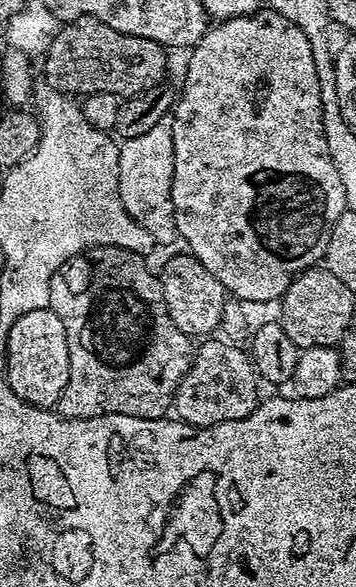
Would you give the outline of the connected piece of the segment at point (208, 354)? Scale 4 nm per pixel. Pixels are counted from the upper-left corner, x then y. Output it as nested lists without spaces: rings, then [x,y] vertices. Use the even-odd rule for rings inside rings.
[[[209,338],[196,345],[193,364],[179,382],[173,396],[172,411],[176,419],[196,428],[210,428],[219,422],[231,422],[247,418],[258,406],[257,384],[259,377],[253,368],[248,351],[245,352],[233,342]]]

